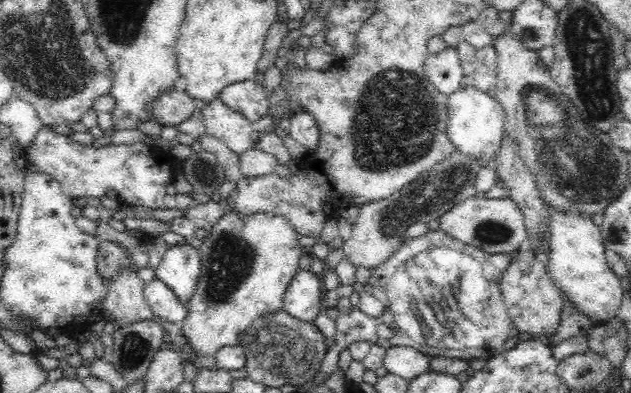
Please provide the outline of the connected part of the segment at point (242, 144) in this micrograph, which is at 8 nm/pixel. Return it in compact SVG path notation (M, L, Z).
M219 98L202 104L201 108L202 123L208 135L222 141L238 154L254 147L251 143L251 133L254 131L251 128L252 123L240 112L233 111Z

